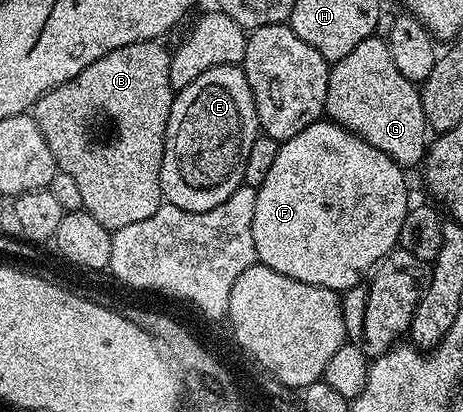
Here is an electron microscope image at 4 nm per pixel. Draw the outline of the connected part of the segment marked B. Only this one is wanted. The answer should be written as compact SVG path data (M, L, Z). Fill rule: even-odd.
M143 40L130 46L122 46L86 66L70 82L50 90L36 102L64 102L66 100L66 146L70 148L70 158L80 160L74 166L75 184L82 193L83 211L89 212L102 226L110 230L122 226L134 226L142 218L150 218L162 203L160 195L160 171L164 153L164 135L170 118L174 93L170 86L170 52L163 48L160 40Z

